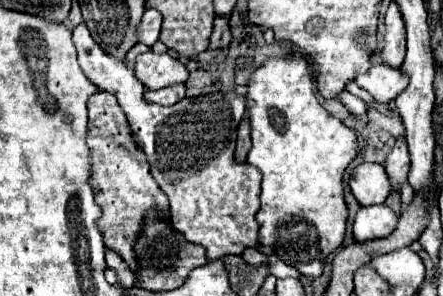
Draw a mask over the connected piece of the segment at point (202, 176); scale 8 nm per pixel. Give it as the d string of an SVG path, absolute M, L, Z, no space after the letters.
M85 24L73 28L73 44L79 54L79 64L85 76L97 84L101 90L111 92L117 96L133 134L137 134L137 142L151 164L151 174L159 188L167 194L171 206L171 224L179 230L189 242L201 244L211 260L221 258L225 254L241 254L247 246L257 246L257 220L255 214L259 210L259 180L255 184L255 172L249 164L237 164L233 160L235 140L237 140L237 126L245 112L245 98L235 92L215 92L197 98L183 98L173 106L159 106L149 104L143 98L143 86L135 78L133 70L127 68L125 62L113 58L99 44L91 38Z

